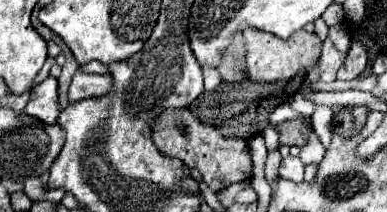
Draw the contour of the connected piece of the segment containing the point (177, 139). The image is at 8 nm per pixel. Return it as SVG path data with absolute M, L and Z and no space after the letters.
M188 107L184 109L166 109L152 121L152 139L156 147L170 155L182 159L190 169L198 169L202 181L212 189L218 191L232 183L242 183L252 177L252 157L248 143L240 137L222 137L220 129L208 123L202 123L198 117L190 113Z

